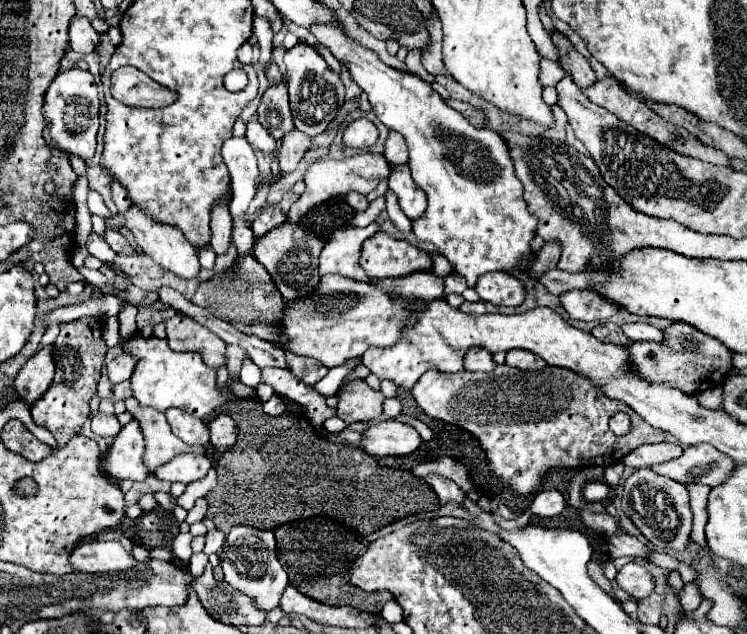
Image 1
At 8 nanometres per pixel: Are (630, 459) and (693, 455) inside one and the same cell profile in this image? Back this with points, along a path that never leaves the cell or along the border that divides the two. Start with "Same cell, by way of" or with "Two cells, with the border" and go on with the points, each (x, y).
Two cells, with the border (651, 467), (655, 464), (662, 464), (665, 462), (676, 460), (683, 453), (684, 447)

